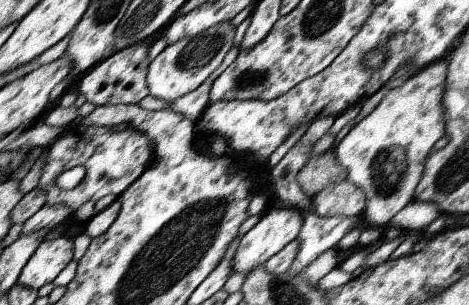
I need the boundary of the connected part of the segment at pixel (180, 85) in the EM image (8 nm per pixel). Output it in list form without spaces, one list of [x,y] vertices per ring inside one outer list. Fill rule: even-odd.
[[[230,21],[213,25],[194,37],[181,37],[168,44],[152,61],[147,71],[149,95],[171,102],[185,96],[204,83],[204,80],[224,61],[224,56],[232,49],[232,39],[236,27]]]

